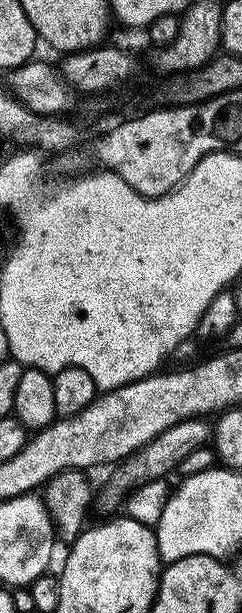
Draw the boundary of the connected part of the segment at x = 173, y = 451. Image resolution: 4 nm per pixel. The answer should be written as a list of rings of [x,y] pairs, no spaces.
[[[205,419],[181,420],[162,434],[155,436],[150,443],[146,443],[133,452],[127,459],[121,461],[111,472],[113,472],[106,486],[97,493],[94,504],[104,514],[112,514],[120,504],[125,501],[127,495],[139,485],[148,481],[159,480],[167,477],[170,470],[175,471],[182,460],[190,451],[205,447],[210,438],[210,426]]]

